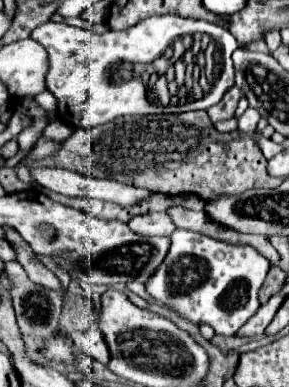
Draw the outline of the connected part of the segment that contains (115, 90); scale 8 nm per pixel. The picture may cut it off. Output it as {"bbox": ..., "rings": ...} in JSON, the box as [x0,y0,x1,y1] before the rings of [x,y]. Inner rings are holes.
{"bbox":[32,16,238,130],"rings":[[[150,16],[126,30],[108,30],[104,34],[50,20],[38,26],[32,32],[32,38],[40,42],[50,56],[46,84],[58,100],[58,118],[72,128],[88,130],[128,114],[172,114],[186,110],[208,110],[210,106],[218,104],[222,96],[234,86],[234,66],[230,56],[238,48],[236,38],[220,24],[212,24],[206,20],[182,16]],[[198,32],[202,38],[210,38],[210,42],[218,46],[218,52],[222,52],[222,70],[218,70],[218,82],[214,82],[214,86],[210,86],[210,90],[206,90],[202,98],[188,102],[188,106],[152,106],[146,100],[146,84],[142,82],[140,74],[150,62],[162,56],[166,46],[170,46],[176,38],[186,34],[192,36]]]}

